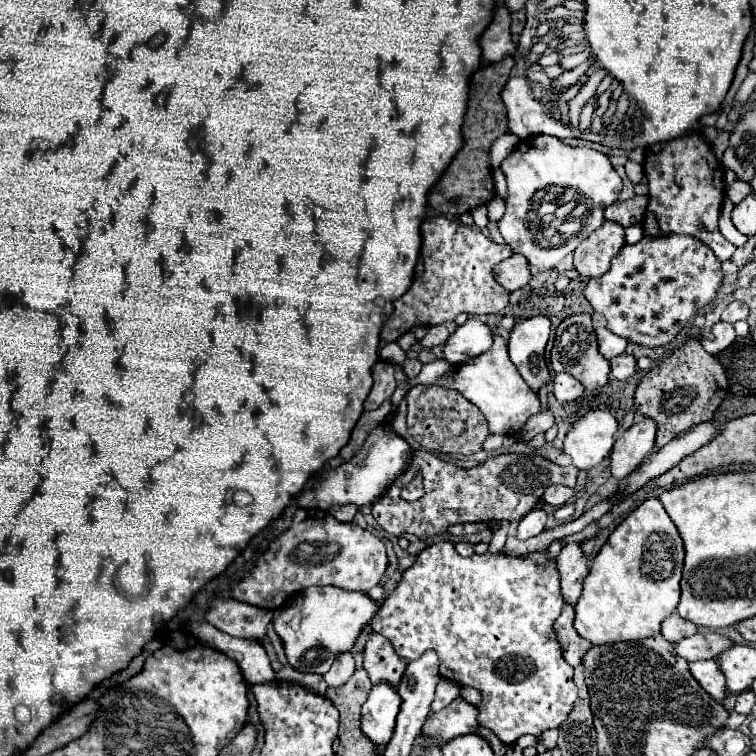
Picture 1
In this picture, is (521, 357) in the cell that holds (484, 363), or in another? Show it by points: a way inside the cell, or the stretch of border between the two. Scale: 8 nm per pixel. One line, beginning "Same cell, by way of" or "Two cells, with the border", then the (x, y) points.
Two cells, with the border (507, 340), (507, 350), (511, 362), (513, 362), (519, 374), (521, 374), (523, 380), (529, 385), (529, 388), (537, 393)

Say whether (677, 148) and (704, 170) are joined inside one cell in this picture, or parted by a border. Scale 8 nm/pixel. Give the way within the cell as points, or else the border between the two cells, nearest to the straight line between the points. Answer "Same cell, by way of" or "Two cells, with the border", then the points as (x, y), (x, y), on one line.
Same cell, by way of (694, 169)

